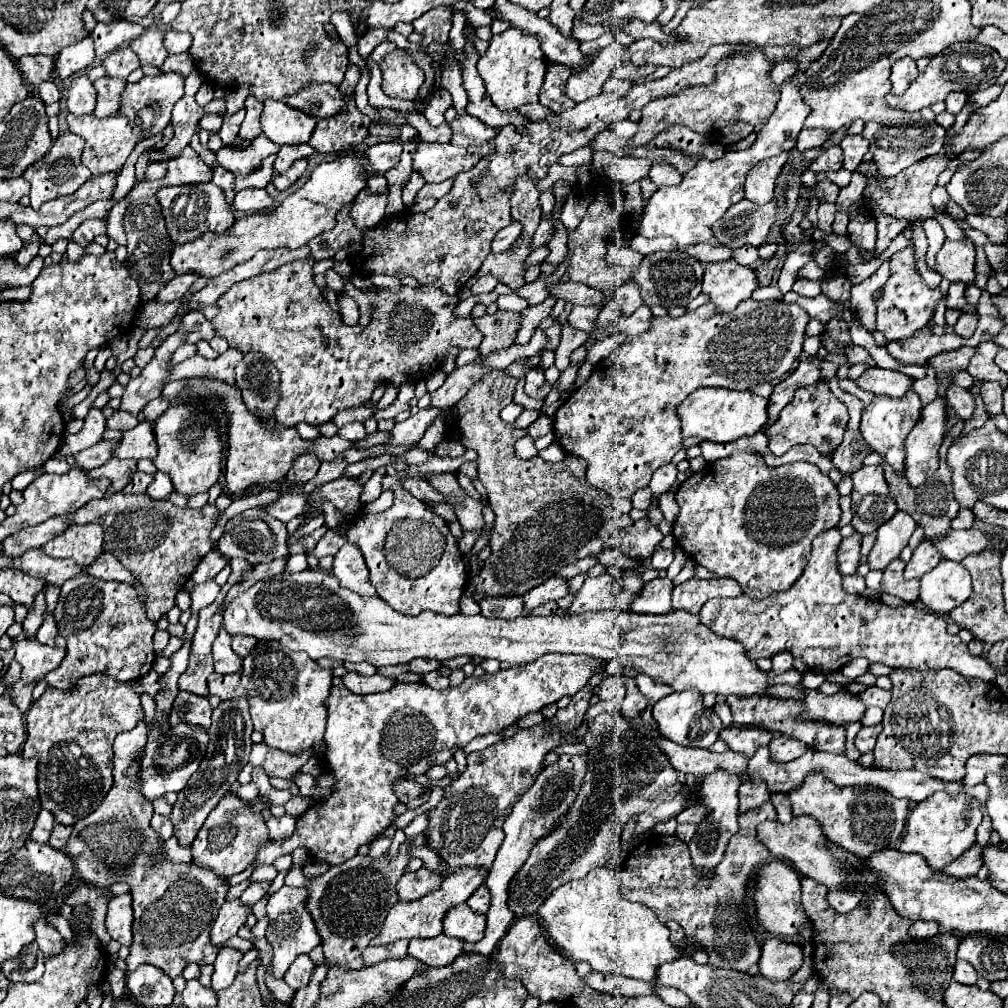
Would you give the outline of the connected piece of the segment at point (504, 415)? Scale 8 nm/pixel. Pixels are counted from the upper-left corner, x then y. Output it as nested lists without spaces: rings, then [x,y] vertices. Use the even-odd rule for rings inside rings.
[[[513,402],[513,404],[509,404],[507,408],[501,410],[501,420],[503,420],[503,422],[515,422],[515,418],[517,418],[523,410],[525,410],[523,406],[519,406],[519,404]]]

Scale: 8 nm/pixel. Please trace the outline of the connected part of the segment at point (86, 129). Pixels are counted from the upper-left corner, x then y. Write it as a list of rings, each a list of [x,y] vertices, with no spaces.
[[[69,114],[67,116],[67,124],[69,124],[69,130],[73,134],[83,136],[85,148],[83,148],[83,154],[81,154],[81,164],[87,166],[91,170],[91,174],[95,174],[95,176],[121,170],[123,164],[125,164],[125,160],[133,152],[135,144],[141,142],[141,140],[145,140],[145,136],[133,132],[133,126],[129,124],[129,120],[123,114],[109,116],[107,120],[99,120],[93,114],[91,116],[73,116],[73,114]]]

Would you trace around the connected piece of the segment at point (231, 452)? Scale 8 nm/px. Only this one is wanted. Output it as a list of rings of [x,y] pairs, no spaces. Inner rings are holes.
[[[193,378],[189,380],[189,386],[185,388],[183,396],[217,396],[219,400],[223,400],[227,418],[229,418],[229,432],[227,432],[227,470],[225,470],[225,492],[229,494],[241,494],[243,490],[247,490],[251,484],[263,482],[263,484],[271,484],[271,482],[279,482],[287,476],[289,468],[293,466],[293,460],[301,454],[313,452],[313,454],[321,454],[319,460],[335,460],[339,454],[343,454],[347,448],[353,448],[353,442],[343,440],[339,436],[333,438],[321,438],[317,442],[309,442],[297,434],[297,430],[289,430],[283,428],[281,424],[277,424],[273,430],[267,430],[267,426],[261,420],[255,420],[255,414],[251,414],[243,400],[241,394],[237,390],[237,386],[227,386],[227,384],[219,384],[219,380],[211,380],[211,378]]]

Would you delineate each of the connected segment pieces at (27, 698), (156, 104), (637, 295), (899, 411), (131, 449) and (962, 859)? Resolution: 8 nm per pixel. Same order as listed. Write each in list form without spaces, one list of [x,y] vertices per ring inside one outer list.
[[[21,680],[13,682],[13,688],[11,688],[11,702],[21,710],[21,712],[27,712],[33,698],[31,698],[31,692],[33,692],[35,684],[25,684]]]
[[[177,72],[171,74],[159,74],[153,78],[143,78],[137,84],[127,84],[127,92],[123,92],[123,114],[139,128],[141,132],[147,132],[147,136],[163,132],[165,126],[171,122],[171,110],[175,102],[183,96],[183,76]]]
[[[629,282],[629,284],[621,286],[617,290],[617,294],[621,296],[621,312],[627,314],[627,316],[633,314],[643,304],[641,292],[639,292],[639,288],[635,288],[635,282]]]
[[[909,390],[903,398],[889,398],[889,396],[875,396],[873,402],[869,406],[865,406],[863,410],[863,418],[861,418],[861,434],[865,438],[865,442],[879,454],[883,454],[883,458],[897,470],[903,472],[903,444],[907,434],[911,432],[911,428],[915,426],[917,418],[921,412],[921,398],[917,396],[917,392]]]
[[[143,420],[133,430],[125,432],[119,440],[119,446],[113,450],[113,456],[121,458],[121,460],[125,460],[125,458],[153,460],[157,456],[157,442],[155,442],[151,424],[147,420]]]
[[[973,844],[967,852],[963,852],[953,864],[949,864],[943,874],[955,876],[955,878],[965,878],[965,876],[975,876],[979,868],[983,866],[983,850],[985,846]]]

